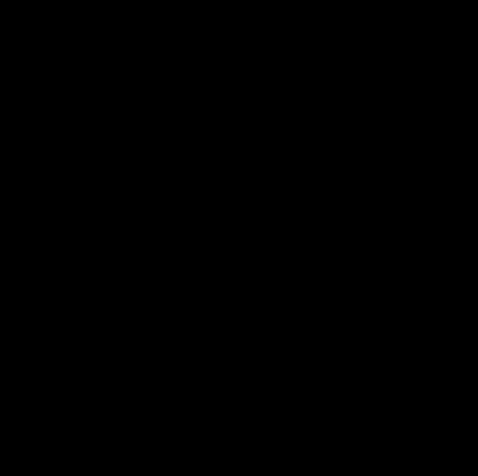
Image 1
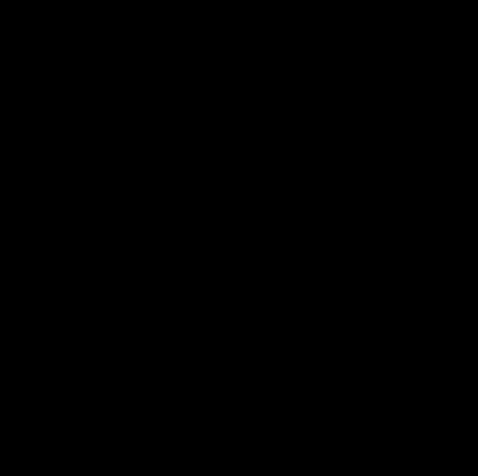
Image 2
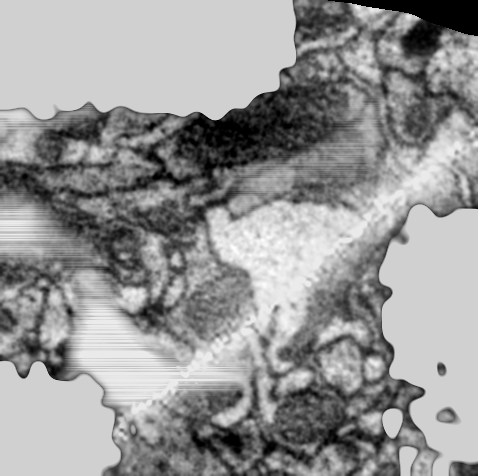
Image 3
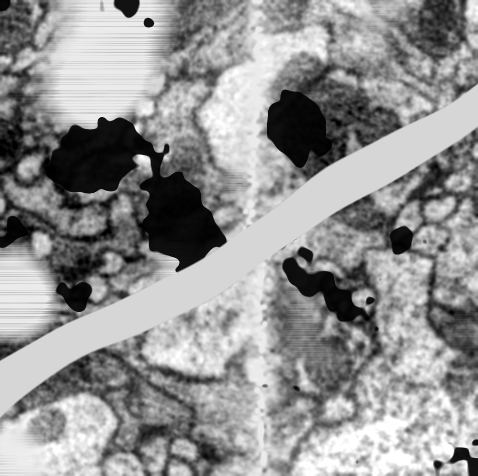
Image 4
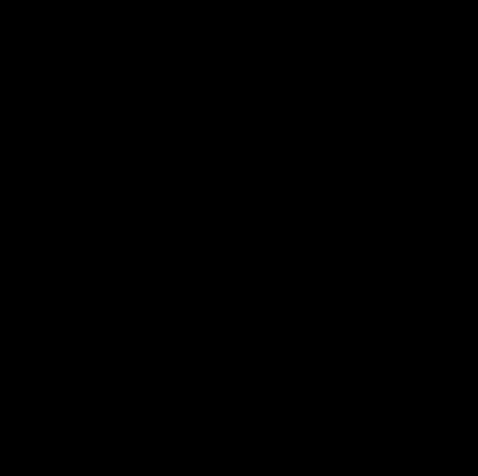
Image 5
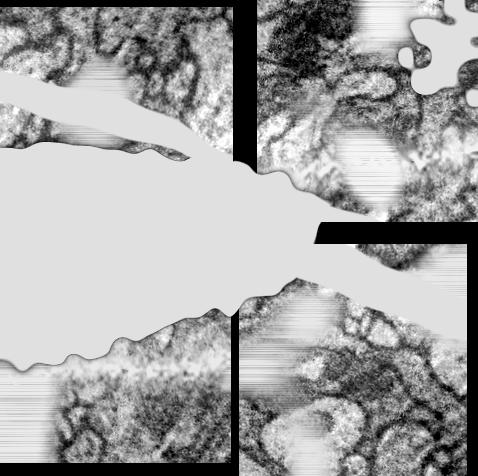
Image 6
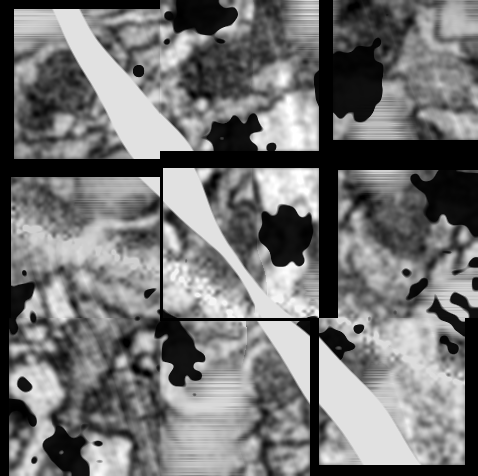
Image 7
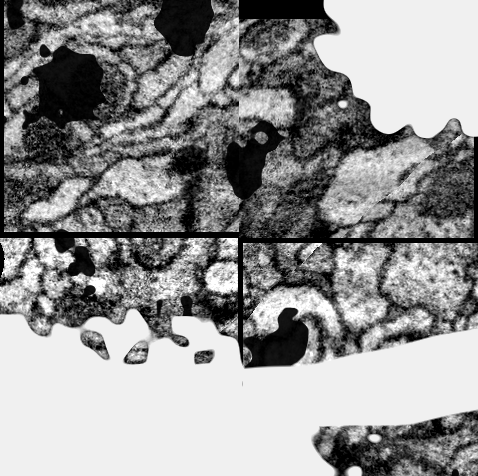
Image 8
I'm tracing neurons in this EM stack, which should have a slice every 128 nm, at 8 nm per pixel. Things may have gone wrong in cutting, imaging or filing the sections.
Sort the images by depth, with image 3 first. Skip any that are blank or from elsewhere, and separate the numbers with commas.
3, 7, 4, 6, 8

